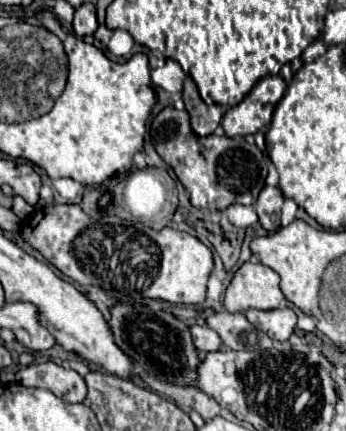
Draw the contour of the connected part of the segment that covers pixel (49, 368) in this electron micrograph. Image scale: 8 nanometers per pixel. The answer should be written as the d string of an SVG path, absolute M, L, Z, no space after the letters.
M52 361L32 363L28 367L22 367L16 373L16 381L22 383L24 387L48 389L66 403L82 403L88 391L84 379L76 371L64 369Z

